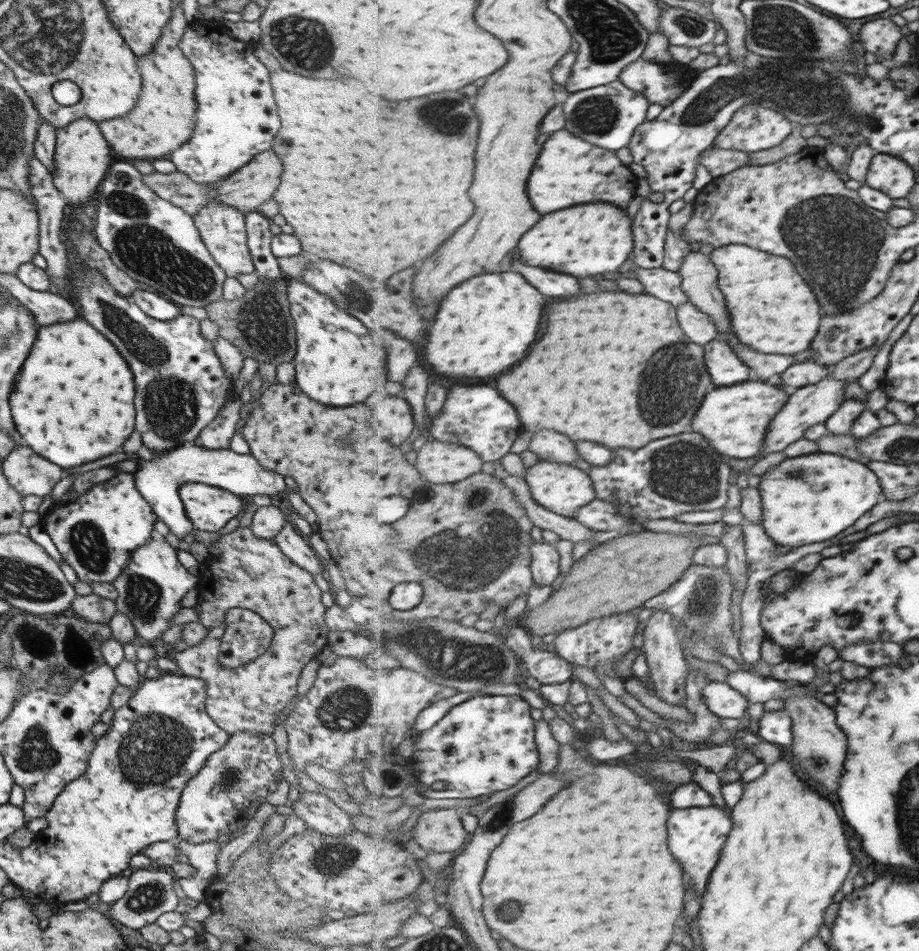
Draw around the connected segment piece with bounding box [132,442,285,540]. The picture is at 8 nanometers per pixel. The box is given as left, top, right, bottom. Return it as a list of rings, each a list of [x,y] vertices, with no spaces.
[[[179,444],[177,448],[171,448],[167,452],[151,455],[151,458],[143,460],[134,455],[138,467],[132,472],[132,479],[137,492],[147,501],[153,514],[158,520],[163,521],[169,532],[177,538],[190,539],[196,535],[192,524],[185,516],[182,502],[177,490],[182,484],[201,483],[211,487],[222,488],[239,498],[247,496],[269,496],[278,494],[285,489],[283,477],[276,472],[263,468],[253,457],[247,454],[230,454],[225,449],[205,450],[201,446]]]

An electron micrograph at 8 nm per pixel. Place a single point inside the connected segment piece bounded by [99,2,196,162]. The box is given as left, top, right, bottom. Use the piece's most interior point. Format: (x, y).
(163, 117)

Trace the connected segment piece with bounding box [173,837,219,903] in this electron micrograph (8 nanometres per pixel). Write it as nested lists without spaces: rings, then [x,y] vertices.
[[[176,837],[174,840],[178,852],[188,858],[187,862],[196,868],[195,874],[189,879],[180,880],[180,888],[191,901],[199,903],[204,900],[204,890],[210,885],[212,879],[215,877],[217,870],[216,856],[219,852],[219,847],[214,841],[205,841],[200,843],[190,843],[185,839]]]

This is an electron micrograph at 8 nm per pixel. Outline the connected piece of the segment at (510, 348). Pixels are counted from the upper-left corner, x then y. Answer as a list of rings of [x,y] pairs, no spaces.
[[[499,272],[499,274],[483,274],[467,280],[453,288],[453,292],[443,300],[437,320],[427,336],[427,362],[435,368],[435,372],[445,374],[453,380],[471,380],[471,378],[491,378],[501,374],[505,368],[511,370],[515,362],[523,360],[531,342],[535,342],[543,310],[547,306],[547,296],[543,296],[535,286],[531,286],[521,274],[515,272]]]

